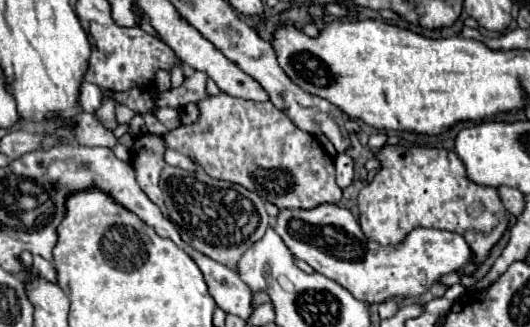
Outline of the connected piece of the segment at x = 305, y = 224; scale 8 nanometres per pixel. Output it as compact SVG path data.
M322 203L310 211L280 209L274 231L278 231L294 259L306 261L314 271L340 283L364 303L382 303L390 297L418 297L442 275L474 261L470 245L462 235L440 229L414 229L408 235L410 241L406 239L406 243L396 247L380 247L376 241L364 237L350 211L334 203Z

